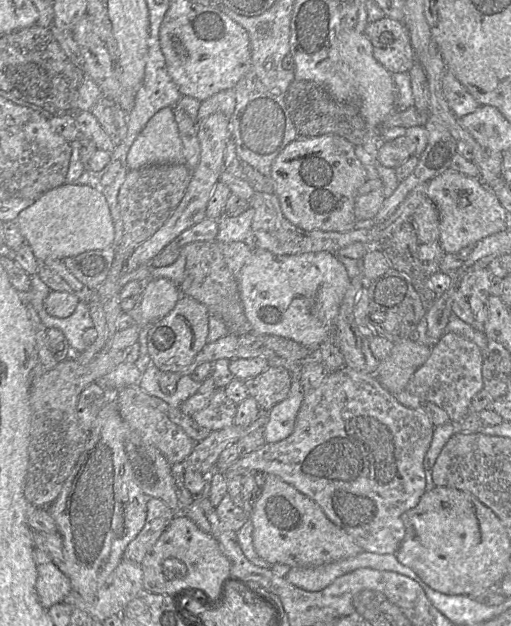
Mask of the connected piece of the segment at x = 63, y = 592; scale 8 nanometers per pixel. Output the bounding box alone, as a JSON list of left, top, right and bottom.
[35,562,72,608]

